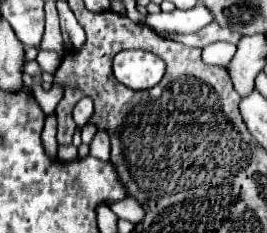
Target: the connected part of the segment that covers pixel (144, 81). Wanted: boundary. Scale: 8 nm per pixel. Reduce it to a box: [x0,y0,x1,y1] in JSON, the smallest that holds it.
[114,50,164,90]

